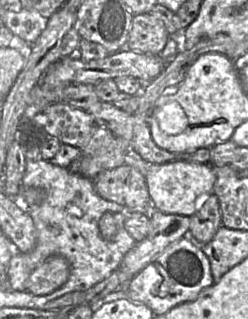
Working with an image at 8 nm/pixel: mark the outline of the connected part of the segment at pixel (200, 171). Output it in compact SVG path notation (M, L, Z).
M173 160L166 163L149 163L146 169L145 182L156 210L165 213L176 213L192 216L197 205L214 190L216 174L211 164L186 160Z

